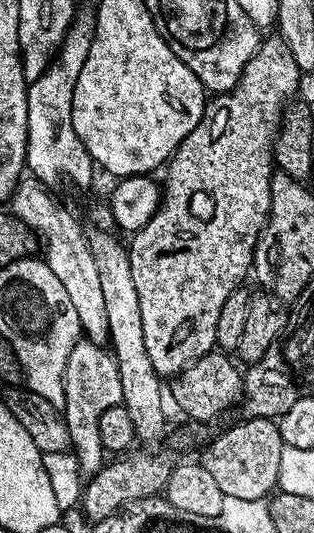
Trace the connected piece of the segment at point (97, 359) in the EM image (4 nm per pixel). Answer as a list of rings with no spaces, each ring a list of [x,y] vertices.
[[[80,340],[76,348],[72,350],[72,356],[68,358],[65,384],[64,419],[68,428],[72,453],[78,460],[79,471],[83,475],[93,476],[104,465],[104,451],[98,431],[100,416],[104,416],[108,408],[122,405],[118,361],[105,345]]]

